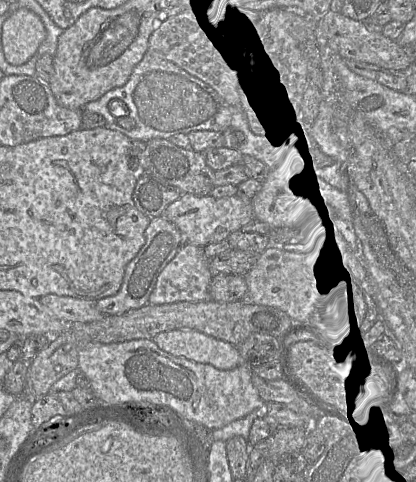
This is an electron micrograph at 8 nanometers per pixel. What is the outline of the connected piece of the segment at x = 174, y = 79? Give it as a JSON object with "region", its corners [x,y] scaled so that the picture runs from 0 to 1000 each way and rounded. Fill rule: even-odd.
{"region":[[[353,106],[344,122],[322,141],[310,166],[291,180],[272,183],[250,193],[238,205],[219,210],[202,220],[202,228],[236,234],[252,247],[252,263],[274,272],[284,272],[315,290],[332,290],[353,295],[363,288],[389,286],[406,288],[411,282],[430,276],[452,278],[476,270],[510,270],[522,274],[538,274],[546,268],[577,270],[587,280],[587,290],[570,301],[570,311],[582,322],[596,322],[620,330],[639,349],[654,349],[656,336],[668,340],[685,338],[700,342],[692,332],[666,320],[656,320],[651,307],[637,293],[637,274],[620,274],[601,270],[587,249],[584,234],[575,218],[548,216],[495,172],[478,162],[459,156],[447,145],[425,137],[421,131],[397,122],[377,108]],[[269,207],[286,207],[293,212],[298,226],[305,226],[305,239],[276,243],[262,226],[262,216]],[[310,241],[327,259],[317,270],[305,270],[286,259],[284,245]]]}

